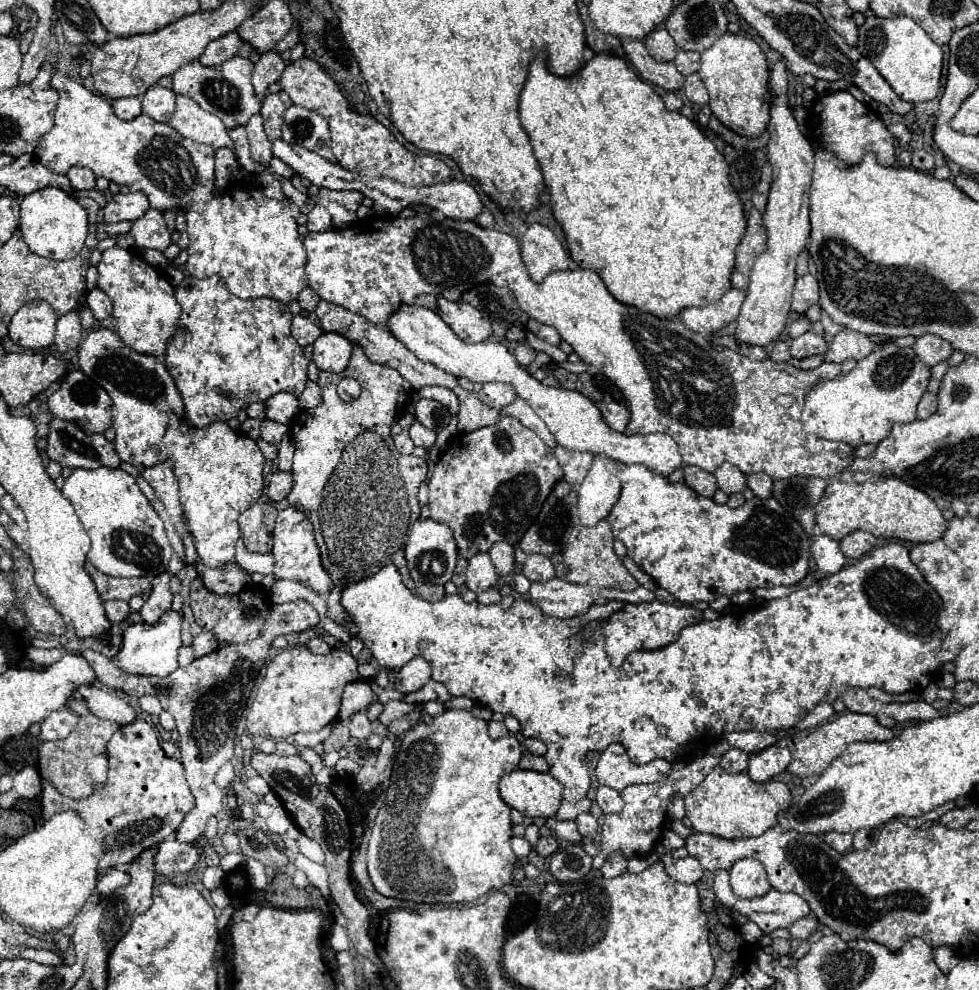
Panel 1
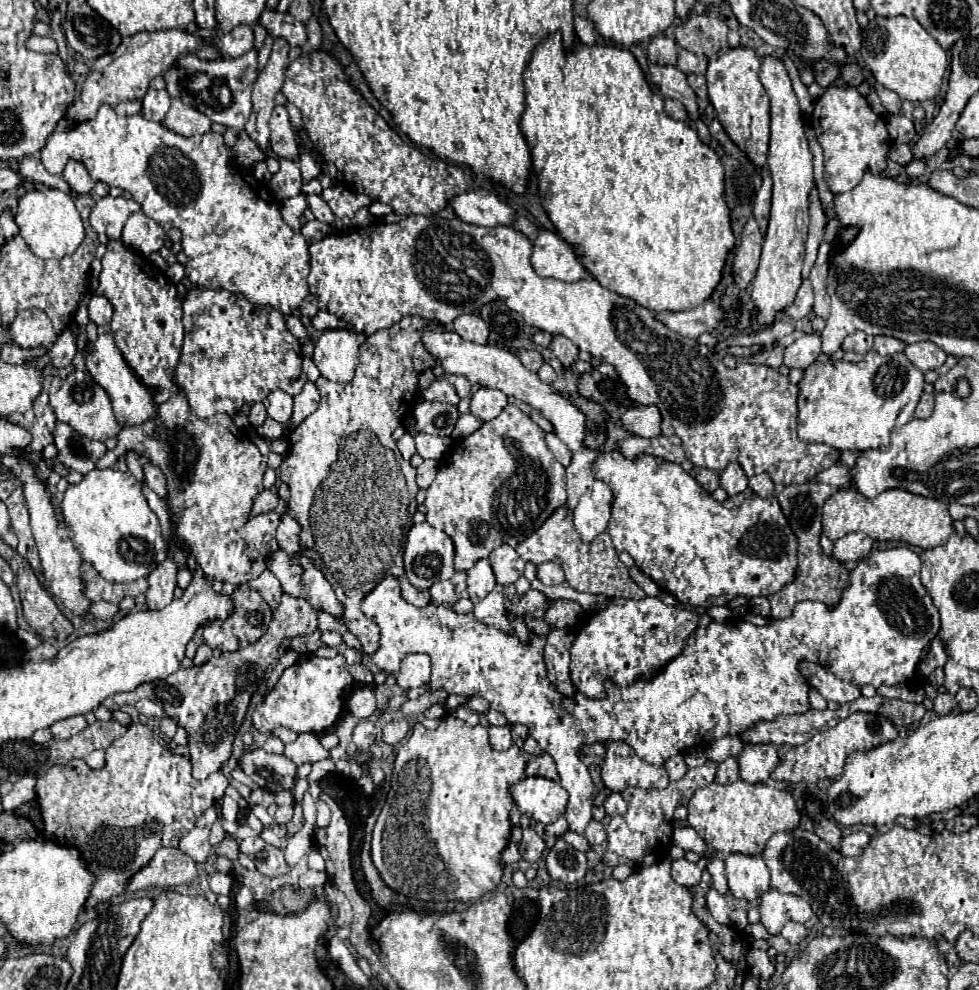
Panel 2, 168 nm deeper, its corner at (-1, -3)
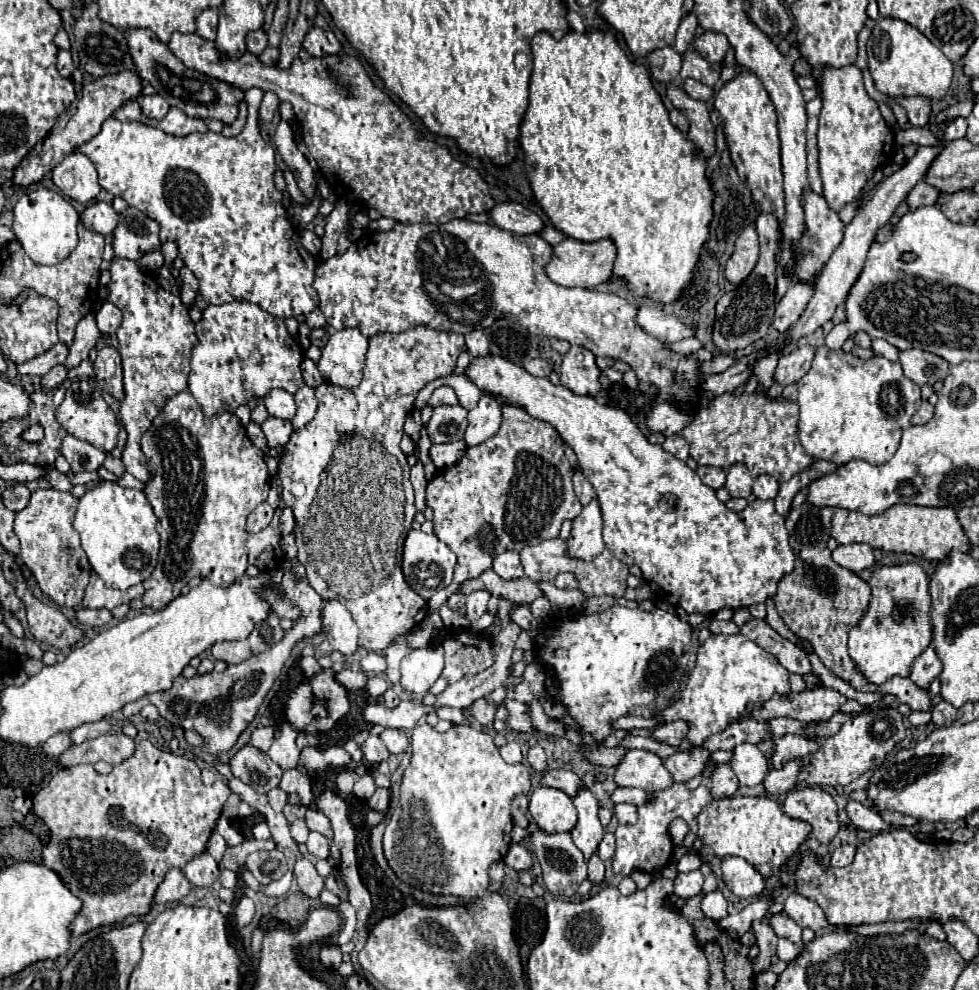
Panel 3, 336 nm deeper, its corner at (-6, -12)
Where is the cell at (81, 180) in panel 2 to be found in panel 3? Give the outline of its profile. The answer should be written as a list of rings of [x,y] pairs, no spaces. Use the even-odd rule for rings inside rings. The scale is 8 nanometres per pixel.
[[[80,152],[68,154],[54,170],[52,180],[60,192],[80,204],[92,202],[102,190],[94,164]]]

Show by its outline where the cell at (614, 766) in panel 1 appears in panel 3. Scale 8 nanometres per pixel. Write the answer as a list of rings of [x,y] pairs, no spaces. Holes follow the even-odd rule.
[[[628,750],[620,764],[616,766],[614,780],[618,786],[640,788],[646,792],[666,790],[668,786],[674,784],[662,760],[646,750]]]

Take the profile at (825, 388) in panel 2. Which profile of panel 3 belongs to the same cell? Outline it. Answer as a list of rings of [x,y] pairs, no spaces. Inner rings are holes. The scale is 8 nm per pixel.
[[[820,346],[810,372],[798,380],[800,444],[806,454],[836,464],[850,460],[886,464],[896,454],[902,430],[910,428],[910,418],[920,404],[920,386],[904,376],[898,362],[882,356],[860,360]]]

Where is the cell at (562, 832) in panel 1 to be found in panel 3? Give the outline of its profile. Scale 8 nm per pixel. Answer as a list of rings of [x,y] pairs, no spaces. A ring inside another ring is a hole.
[[[592,854],[590,860],[588,860],[588,878],[594,884],[600,884],[604,880],[604,864],[596,854]]]

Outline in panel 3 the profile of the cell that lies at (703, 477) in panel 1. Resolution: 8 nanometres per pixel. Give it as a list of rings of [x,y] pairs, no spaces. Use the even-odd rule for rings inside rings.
[[[700,466],[696,472],[698,472],[700,480],[702,480],[706,486],[710,486],[712,490],[718,490],[718,488],[722,488],[722,486],[726,484],[726,472],[724,472],[722,468]]]

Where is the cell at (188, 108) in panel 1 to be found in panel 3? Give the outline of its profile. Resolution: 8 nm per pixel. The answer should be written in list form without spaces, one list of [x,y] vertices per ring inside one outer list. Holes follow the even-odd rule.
[[[170,108],[166,118],[152,122],[152,126],[160,128],[166,134],[172,134],[172,136],[188,136],[188,134],[194,134],[194,132],[202,132],[202,134],[208,132],[208,126],[206,126],[204,120],[188,118],[180,108]]]

